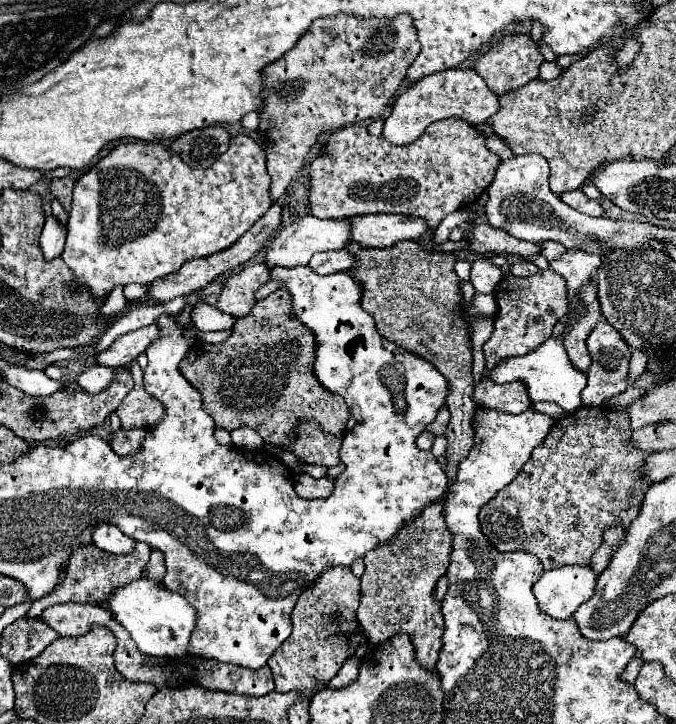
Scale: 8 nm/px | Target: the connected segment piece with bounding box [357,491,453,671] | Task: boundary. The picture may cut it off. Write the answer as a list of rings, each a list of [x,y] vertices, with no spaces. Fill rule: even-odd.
[[[447,491],[441,499],[429,503],[413,521],[407,521],[391,541],[363,557],[365,573],[361,575],[361,605],[357,609],[357,621],[373,645],[405,631],[413,639],[419,663],[429,671],[435,669],[443,633],[441,603],[433,591],[445,575],[453,551],[453,535],[443,521],[445,497]]]

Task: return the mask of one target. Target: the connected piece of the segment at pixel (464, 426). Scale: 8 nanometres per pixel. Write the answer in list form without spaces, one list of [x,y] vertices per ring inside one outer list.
[[[397,241],[393,247],[385,247],[385,249],[361,249],[355,255],[355,265],[347,271],[351,277],[355,277],[361,283],[361,307],[375,319],[377,331],[393,341],[395,345],[427,359],[429,363],[433,363],[449,381],[449,389],[451,393],[447,395],[447,409],[451,413],[445,437],[447,437],[447,465],[443,467],[445,475],[447,475],[447,485],[451,485],[457,477],[457,467],[459,463],[469,455],[471,443],[473,443],[473,429],[471,429],[471,419],[475,415],[475,401],[473,401],[473,375],[471,375],[471,363],[473,363],[473,355],[471,355],[471,337],[469,337],[469,329],[465,319],[459,313],[459,305],[463,301],[461,297],[461,289],[459,289],[459,277],[453,271],[455,265],[455,257],[453,253],[429,253],[425,249],[421,249],[421,245],[417,245],[415,241]]]

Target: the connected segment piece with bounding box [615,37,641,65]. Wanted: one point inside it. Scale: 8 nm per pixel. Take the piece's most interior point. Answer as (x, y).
(630, 48)

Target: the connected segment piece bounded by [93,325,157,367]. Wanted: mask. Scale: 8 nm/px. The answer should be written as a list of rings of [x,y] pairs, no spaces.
[[[149,325],[131,333],[125,333],[113,341],[113,345],[93,357],[93,363],[103,367],[125,367],[133,361],[139,353],[143,353],[149,343],[157,337],[157,325]]]

